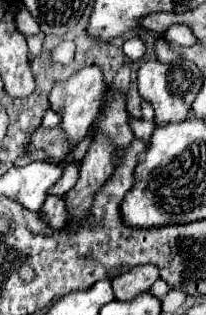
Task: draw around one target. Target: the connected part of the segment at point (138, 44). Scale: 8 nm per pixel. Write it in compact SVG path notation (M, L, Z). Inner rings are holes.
M130 37L130 39L124 43L122 51L124 51L126 57L130 57L132 61L138 61L138 59L144 57L144 53L146 53L146 45L144 45L144 41L142 41L140 37Z

